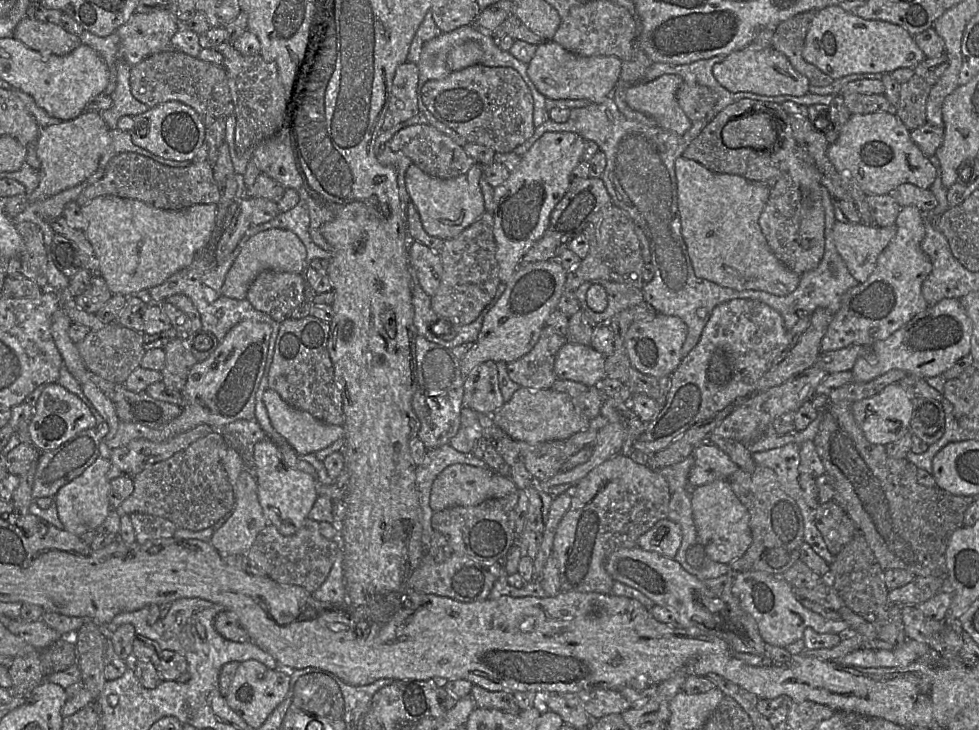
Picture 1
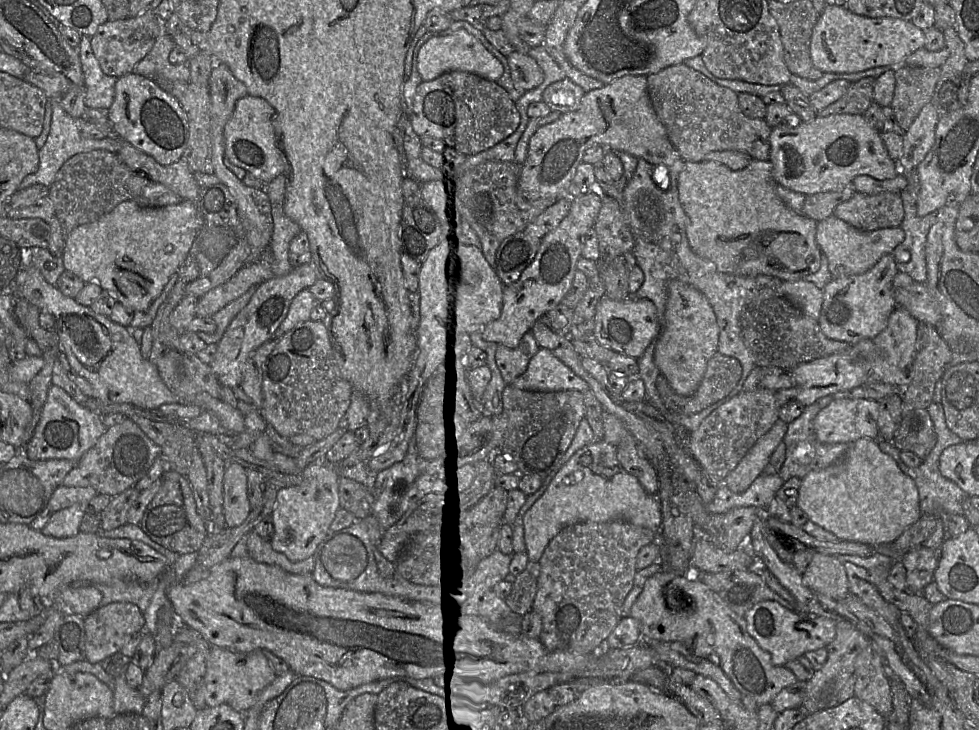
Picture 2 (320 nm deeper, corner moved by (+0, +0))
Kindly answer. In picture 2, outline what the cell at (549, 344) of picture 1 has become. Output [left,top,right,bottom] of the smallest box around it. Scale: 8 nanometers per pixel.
[496,330,541,384]

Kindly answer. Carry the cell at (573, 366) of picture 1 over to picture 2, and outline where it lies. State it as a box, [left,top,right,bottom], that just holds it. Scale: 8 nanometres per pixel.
[507,348,590,393]

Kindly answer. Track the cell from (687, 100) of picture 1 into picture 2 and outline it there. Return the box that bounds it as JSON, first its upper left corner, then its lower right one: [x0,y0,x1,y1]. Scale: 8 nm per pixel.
[647,63,772,162]

